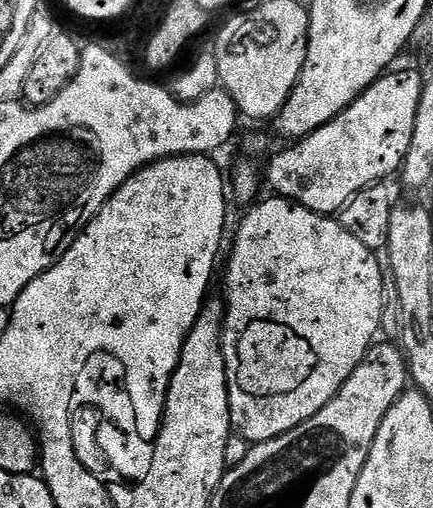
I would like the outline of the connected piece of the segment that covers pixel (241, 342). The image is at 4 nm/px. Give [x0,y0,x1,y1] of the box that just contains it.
[224,198,385,444]

